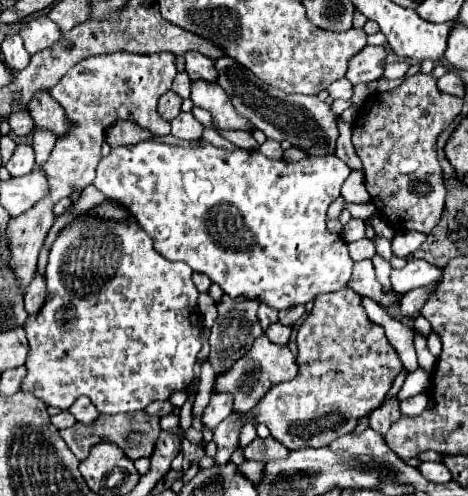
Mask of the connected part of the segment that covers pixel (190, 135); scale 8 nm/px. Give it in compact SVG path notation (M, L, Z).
M180 112L172 122L172 136L180 140L198 140L202 138L204 126L192 116L192 112Z

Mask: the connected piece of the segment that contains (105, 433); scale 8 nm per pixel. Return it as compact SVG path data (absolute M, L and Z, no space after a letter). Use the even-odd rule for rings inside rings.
M130 412L130 414L100 414L94 422L90 424L80 424L76 422L72 428L64 428L60 430L60 436L64 438L64 442L68 444L68 448L74 452L74 456L78 460L84 460L90 452L92 446L100 444L100 442L110 442L116 444L120 450L124 450L124 454L130 460L138 460L138 458L148 458L154 452L154 444L156 438L160 434L160 418L158 416L150 416L146 412Z

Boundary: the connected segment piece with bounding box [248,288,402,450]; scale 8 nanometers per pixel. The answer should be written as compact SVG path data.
M338 290L332 294L322 294L314 300L314 308L308 318L298 328L298 364L300 372L294 380L282 382L260 400L260 404L248 414L256 416L256 422L264 422L272 436L282 442L288 450L302 448L322 448L332 440L350 434L358 420L368 416L374 408L378 408L390 390L394 378L402 370L402 362L388 342L384 328L374 324L360 302L362 298L354 290Z

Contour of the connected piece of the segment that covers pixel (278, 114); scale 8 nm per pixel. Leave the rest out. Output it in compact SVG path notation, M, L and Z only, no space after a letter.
M218 58L218 86L230 96L234 108L248 118L258 130L262 130L272 140L288 140L294 148L300 148L308 156L326 156L334 154L334 146L338 140L338 116L332 112L332 106L318 100L318 96L304 94L286 94L278 88L268 86L258 80L250 70L242 70L242 66L232 58Z

